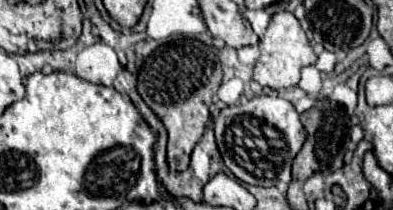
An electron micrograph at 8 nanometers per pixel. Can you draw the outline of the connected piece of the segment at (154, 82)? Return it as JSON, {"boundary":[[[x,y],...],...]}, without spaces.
{"boundary":[[[178,40],[156,48],[142,64],[138,74],[138,94],[168,130],[168,166],[170,170],[186,170],[196,142],[202,138],[210,122],[206,96],[214,96],[222,82],[216,48],[206,48],[198,40]]]}

